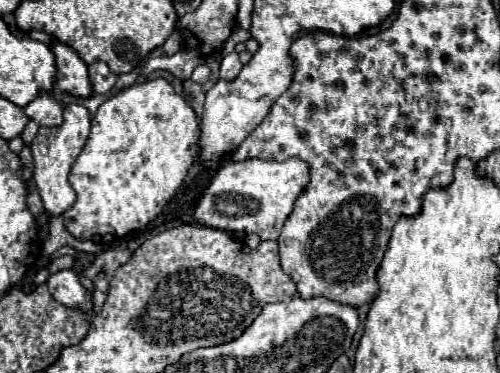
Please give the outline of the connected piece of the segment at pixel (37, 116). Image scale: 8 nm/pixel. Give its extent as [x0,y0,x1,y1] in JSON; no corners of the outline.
[24,91,62,125]

